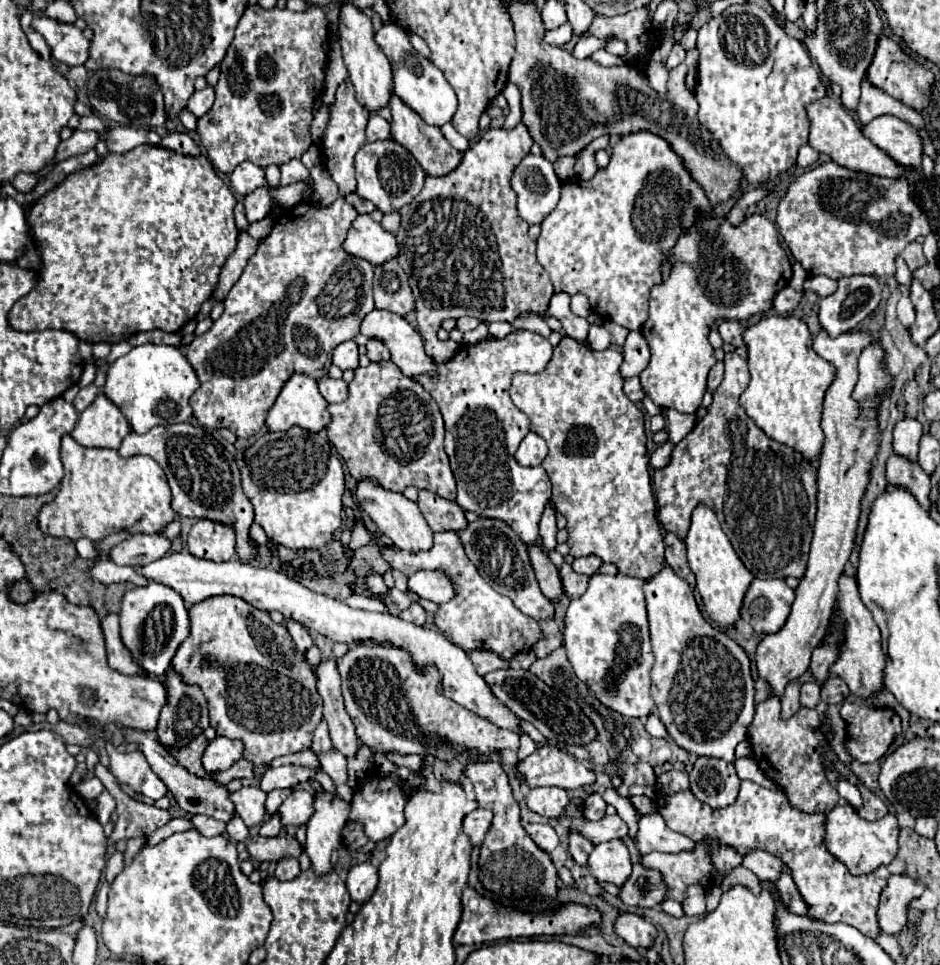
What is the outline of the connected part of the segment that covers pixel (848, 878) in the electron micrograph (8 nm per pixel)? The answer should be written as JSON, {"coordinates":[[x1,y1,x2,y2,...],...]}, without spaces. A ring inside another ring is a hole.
{"coordinates":[[741,781,740,793,736,801,724,809,712,809,706,803,700,803,690,789,678,791,674,795,666,795,665,806,658,812,671,830,676,830,694,841,692,851,680,853,660,853,652,851,642,857,642,865,646,869,656,869,662,873,662,881,666,885,668,897,676,901,684,901,686,889,690,885,702,885,710,889,712,885,712,859,710,859,710,843,718,843,722,847,732,847,738,853,746,855,752,851,768,851,784,861,790,869,792,879,808,903,814,919,824,919,828,923,846,923,860,929,868,937,876,937,880,927,876,923,876,907,880,901,880,891,888,879,888,869,878,867,868,875,854,877,848,873,844,863,836,857,828,855,824,847,824,815,808,815,790,805,788,797,782,791,770,791,754,781]]}

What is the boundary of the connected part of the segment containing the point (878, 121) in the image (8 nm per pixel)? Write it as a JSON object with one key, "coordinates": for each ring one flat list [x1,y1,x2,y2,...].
{"coordinates":[[880,115,864,125,862,133,898,165,910,167,910,171,922,171,920,129,894,115]]}

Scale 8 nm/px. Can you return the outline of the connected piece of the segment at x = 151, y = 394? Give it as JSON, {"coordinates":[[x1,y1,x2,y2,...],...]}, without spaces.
{"coordinates":[[146,343,132,347,130,353,110,365,102,391,124,413,134,433,146,433,156,425,174,425,186,421,192,415,190,395,198,387,200,381,178,347]]}

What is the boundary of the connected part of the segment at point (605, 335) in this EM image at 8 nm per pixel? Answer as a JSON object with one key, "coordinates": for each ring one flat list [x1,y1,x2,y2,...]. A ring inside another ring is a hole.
{"coordinates":[[592,325,590,331,588,331,588,339,586,341,588,341,588,347,592,347,594,351,602,351,602,349,610,347,610,333,604,327]]}

